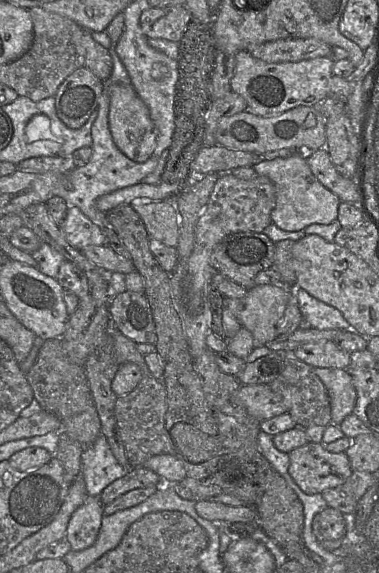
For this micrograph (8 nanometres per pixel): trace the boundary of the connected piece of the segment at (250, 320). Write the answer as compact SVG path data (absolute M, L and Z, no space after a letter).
M256 285L241 298L225 298L224 308L228 308L240 324L249 330L255 346L265 346L277 337L276 328L284 316L290 297L290 290L284 286Z

